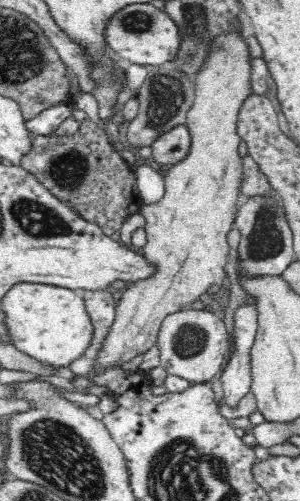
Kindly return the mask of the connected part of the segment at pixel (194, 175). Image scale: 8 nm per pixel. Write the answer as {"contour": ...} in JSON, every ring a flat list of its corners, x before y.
{"contour":[[221,31,208,43,206,58,196,71,195,97,193,105,186,113,186,128,190,135,190,146,185,157,174,163,165,173,165,193,163,197,151,205,142,205,140,213,146,219,143,227,147,236,147,243,138,252,149,266,153,267,153,275,145,279,130,282,123,292,116,295,115,317,109,326,107,335,102,339,101,345,94,357,93,371,90,375,75,374,69,379,73,387,71,393,87,395,91,387,97,385,97,379,105,375,108,370,121,367,123,363,147,353,158,340,158,333,167,315,186,310,191,303,198,301,201,295,209,291,213,285,220,286,225,279,225,265,229,259,229,243,227,235,231,233,239,207,239,193,243,183,243,158,239,153,241,136,237,125,241,107,245,99,253,94,251,85,252,57,249,47,241,33,237,31]]}

